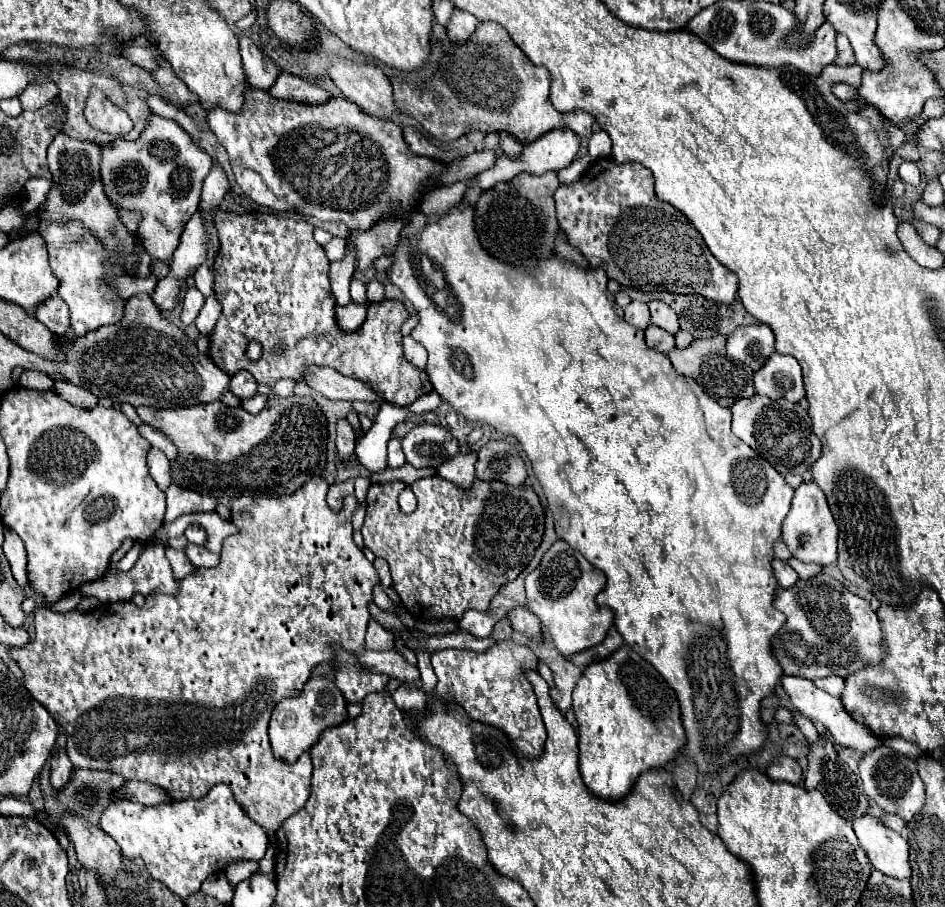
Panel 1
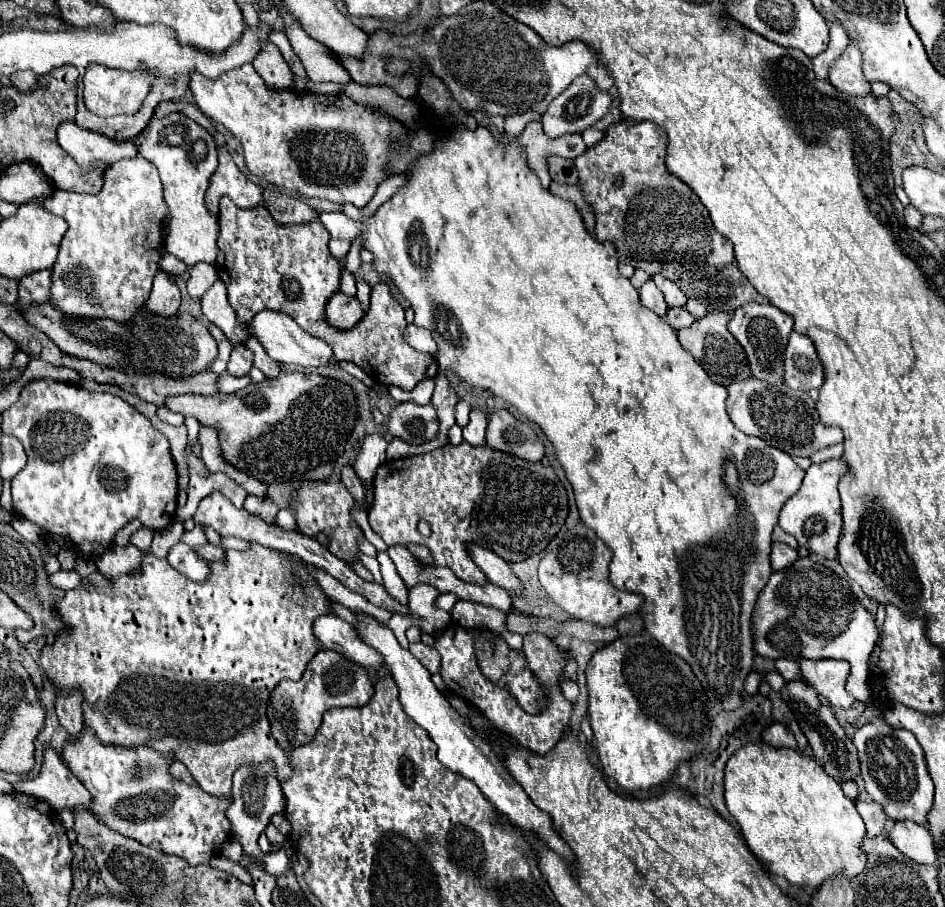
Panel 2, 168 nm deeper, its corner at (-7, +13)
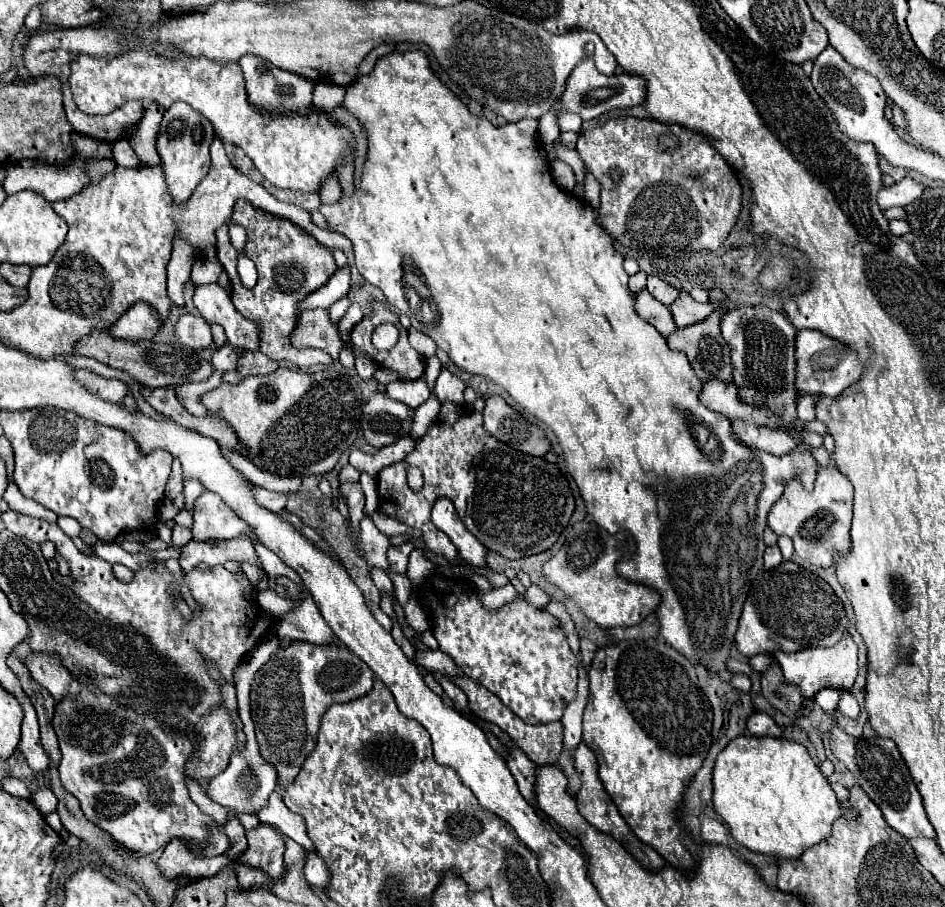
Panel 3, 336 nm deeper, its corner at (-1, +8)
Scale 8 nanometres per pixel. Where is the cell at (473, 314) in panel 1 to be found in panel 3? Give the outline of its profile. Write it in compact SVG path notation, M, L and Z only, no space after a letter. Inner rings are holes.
M421 51L389 53L377 61L369 75L345 89L347 93L343 107L351 111L367 129L369 153L361 175L361 187L351 197L341 197L341 201L335 205L319 207L327 219L327 229L351 239L355 249L355 265L363 279L379 287L387 301L405 313L417 331L431 337L437 347L449 355L457 369L471 375L481 375L501 385L519 407L553 431L563 449L567 471L581 491L587 515L591 515L593 521L611 535L627 531L633 537L635 551L623 553L621 561L617 563L617 573L623 579L647 585L661 595L655 615L659 619L659 633L665 643L687 659L695 659L709 673L727 671L727 661L731 657L731 647L735 645L735 633L749 585L763 567L763 529L767 527L767 513L771 505L783 495L785 481L791 479L795 471L811 471L813 483L817 461L807 453L787 453L783 457L775 457L767 451L751 449L737 439L729 419L701 403L699 393L703 383L691 369L687 357L669 349L665 337L637 315L635 295L627 287L629 275L623 269L623 257L615 251L613 239L597 225L597 209L569 195L567 191L561 191L553 183L549 175L549 163L547 159L543 161L539 153L535 119L521 119L517 123L493 127L487 119L471 115L467 107L433 75L429 59Z

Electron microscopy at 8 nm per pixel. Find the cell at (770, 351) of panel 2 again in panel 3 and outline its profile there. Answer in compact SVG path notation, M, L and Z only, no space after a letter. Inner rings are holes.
M737 307L723 315L721 333L731 349L733 359L733 383L741 393L749 391L753 403L783 409L783 423L797 419L797 389L793 387L793 339L797 329L787 315L769 307Z

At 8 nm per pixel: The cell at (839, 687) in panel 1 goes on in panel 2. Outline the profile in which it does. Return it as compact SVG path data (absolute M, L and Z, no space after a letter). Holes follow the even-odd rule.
M797 658L797 664L803 670L803 682L813 686L825 702L841 708L851 708L855 704L855 698L845 692L849 662L831 660L831 658L823 660Z

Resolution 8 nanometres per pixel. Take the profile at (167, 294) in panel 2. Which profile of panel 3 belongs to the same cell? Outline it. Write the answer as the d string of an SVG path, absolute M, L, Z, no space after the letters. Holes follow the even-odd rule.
M145 301L135 303L133 307L129 307L125 311L125 315L109 329L111 335L117 335L121 339L129 339L129 341L151 341L159 329L163 319L159 317L157 311L153 311L153 307Z

